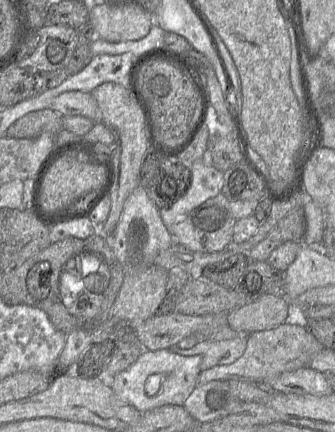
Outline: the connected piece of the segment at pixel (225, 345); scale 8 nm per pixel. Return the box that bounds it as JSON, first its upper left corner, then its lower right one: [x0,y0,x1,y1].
[169,335,247,370]

